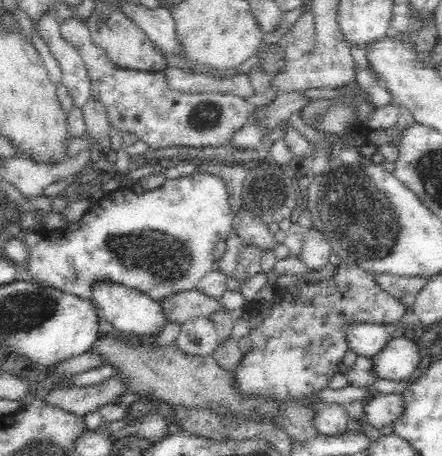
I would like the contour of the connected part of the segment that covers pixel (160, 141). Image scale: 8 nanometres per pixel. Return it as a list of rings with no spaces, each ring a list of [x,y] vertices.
[[[68,18],[61,24],[62,39],[80,54],[88,77],[91,83],[91,94],[96,96],[104,104],[107,113],[107,121],[110,122],[113,129],[117,131],[132,132],[142,142],[148,144],[148,148],[158,149],[169,146],[187,146],[193,150],[200,150],[204,146],[228,145],[228,138],[242,129],[243,126],[250,123],[250,109],[245,98],[232,93],[219,92],[199,92],[199,93],[182,93],[174,91],[167,86],[165,76],[156,72],[146,72],[142,70],[134,71],[119,68],[114,65],[104,50],[98,47],[91,40],[89,28],[86,24]]]

